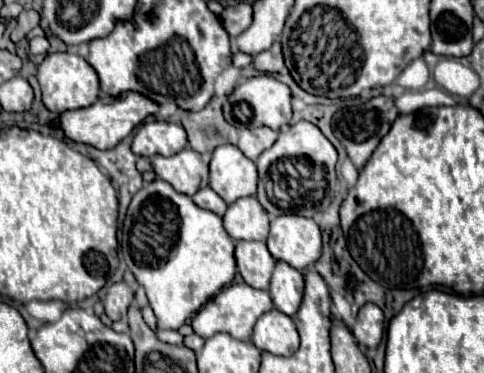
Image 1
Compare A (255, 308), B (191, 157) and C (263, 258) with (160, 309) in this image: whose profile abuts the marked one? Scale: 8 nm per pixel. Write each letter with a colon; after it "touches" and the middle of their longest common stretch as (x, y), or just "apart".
A: touches (212, 297)
B: touches (173, 187)
C: touches (235, 259)

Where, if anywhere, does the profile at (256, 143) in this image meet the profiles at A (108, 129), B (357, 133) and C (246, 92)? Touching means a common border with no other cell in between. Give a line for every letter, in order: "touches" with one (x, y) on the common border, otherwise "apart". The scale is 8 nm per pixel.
A: apart
B: apart
C: touches (258, 127)

